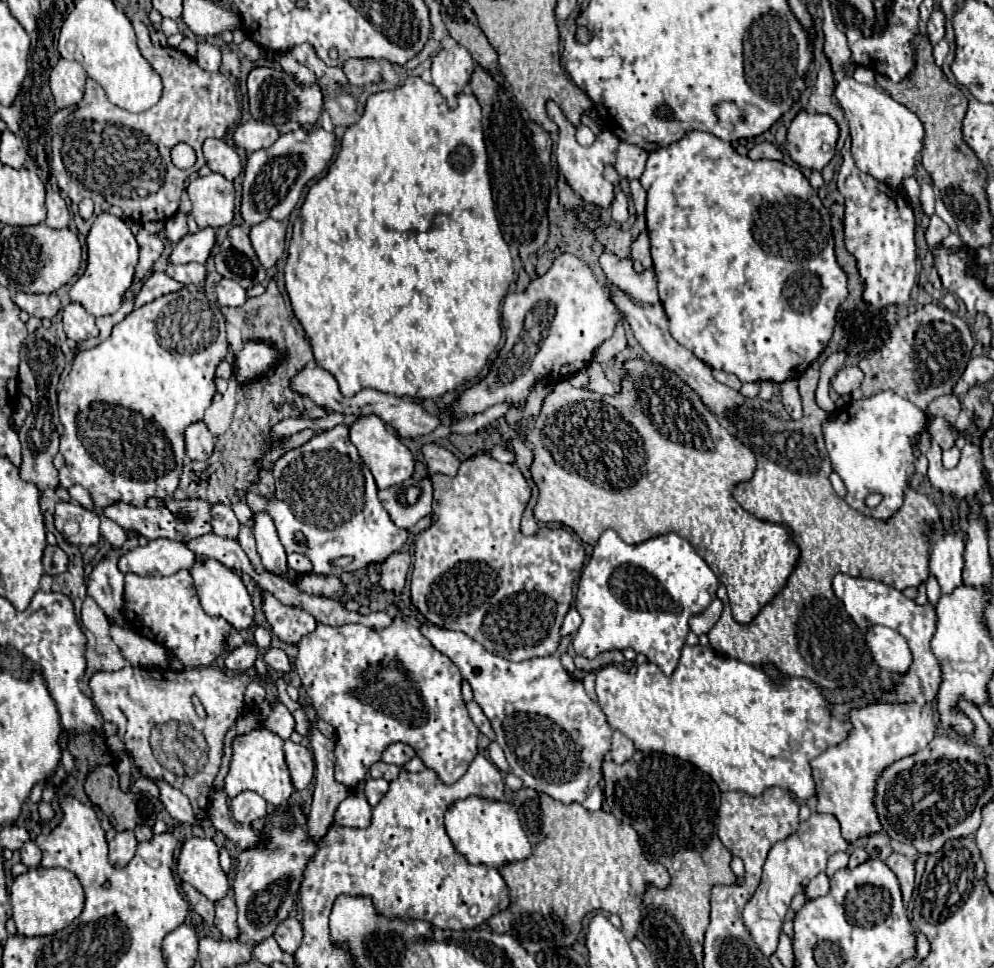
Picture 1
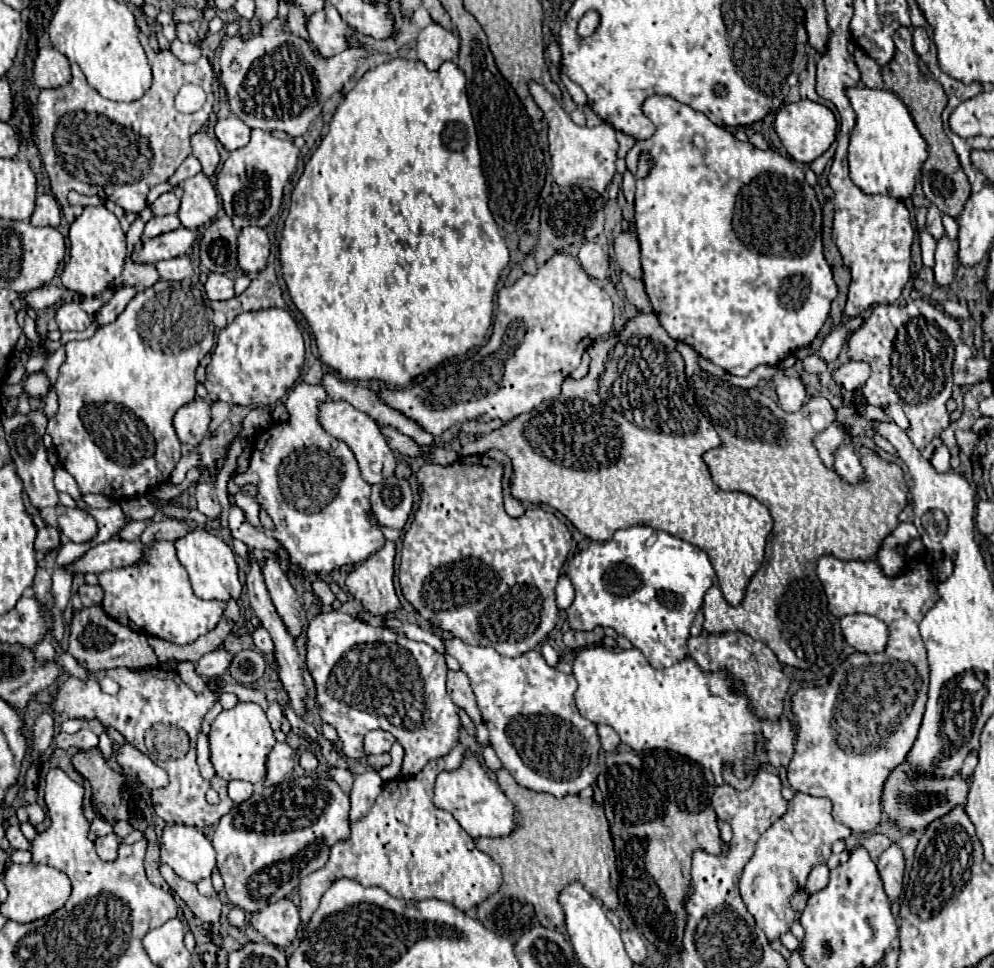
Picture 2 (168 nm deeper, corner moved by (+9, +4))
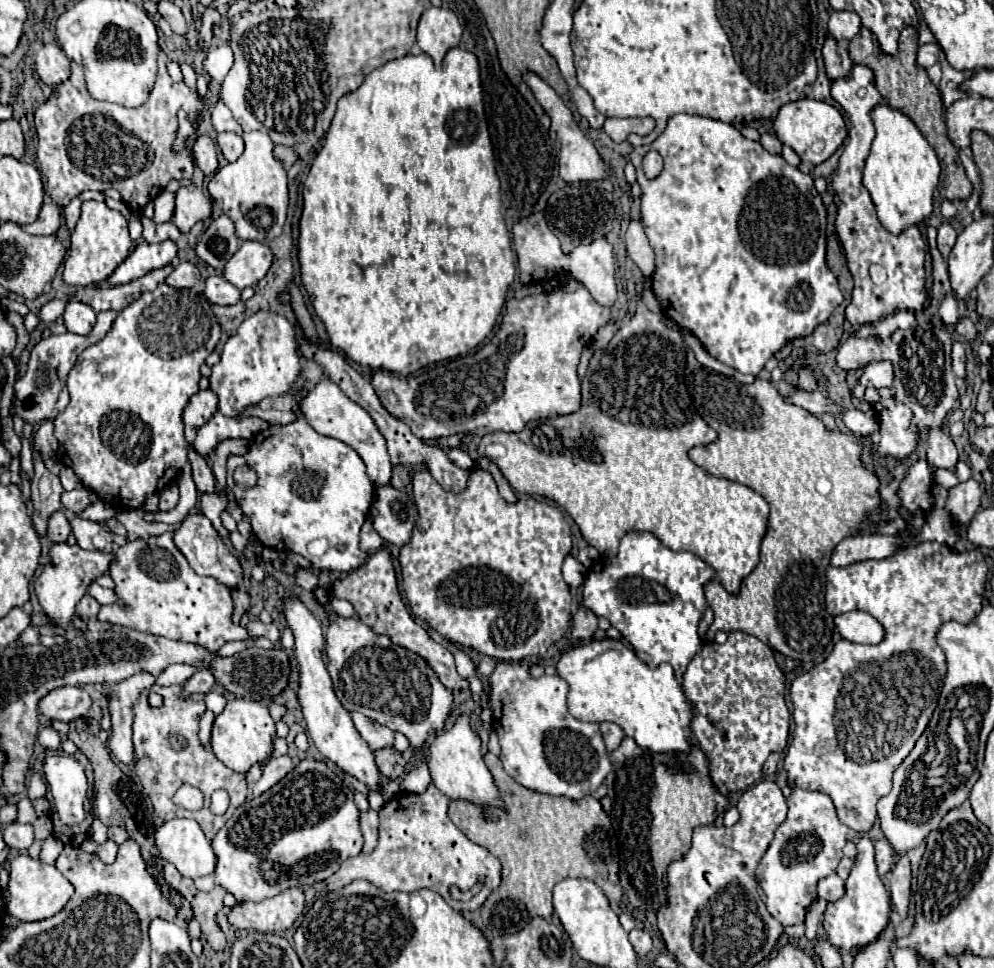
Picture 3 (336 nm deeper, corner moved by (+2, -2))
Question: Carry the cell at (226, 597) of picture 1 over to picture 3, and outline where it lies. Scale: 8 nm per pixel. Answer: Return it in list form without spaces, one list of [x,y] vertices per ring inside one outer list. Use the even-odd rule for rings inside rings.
[[[192,512],[180,522],[178,530],[174,530],[174,544],[186,556],[188,564],[192,566],[192,570],[196,574],[214,576],[218,582],[224,582],[224,586],[228,586],[228,588],[236,588],[242,582],[240,562],[230,554],[228,546],[224,544],[224,540],[218,536],[214,526],[202,512]]]

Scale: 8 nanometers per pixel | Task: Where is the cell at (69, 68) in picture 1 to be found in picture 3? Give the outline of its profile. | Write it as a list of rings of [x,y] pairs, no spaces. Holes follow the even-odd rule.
[[[44,44],[36,54],[34,54],[34,64],[40,80],[44,84],[60,84],[68,80],[70,76],[70,60],[66,58],[64,50],[56,44]]]

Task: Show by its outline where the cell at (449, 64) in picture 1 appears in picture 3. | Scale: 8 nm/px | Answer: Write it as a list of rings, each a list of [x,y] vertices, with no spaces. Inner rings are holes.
[[[432,4],[424,8],[416,32],[418,46],[422,48],[422,52],[432,56],[436,68],[440,68],[444,54],[452,46],[458,46],[462,38],[462,26],[458,22],[458,16],[446,6],[436,8]]]

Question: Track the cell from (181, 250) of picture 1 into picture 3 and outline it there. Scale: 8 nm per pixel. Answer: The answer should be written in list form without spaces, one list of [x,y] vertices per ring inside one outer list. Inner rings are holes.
[[[158,242],[158,244],[138,244],[128,258],[102,282],[94,284],[94,288],[110,288],[110,286],[120,286],[120,284],[128,284],[136,278],[142,278],[144,274],[148,274],[150,270],[162,268],[170,262],[174,262],[176,258],[176,244],[174,242]]]

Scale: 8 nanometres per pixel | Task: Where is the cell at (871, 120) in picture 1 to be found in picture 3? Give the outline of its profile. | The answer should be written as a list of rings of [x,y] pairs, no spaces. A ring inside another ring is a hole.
[[[880,104],[872,110],[872,120],[876,126],[876,138],[866,160],[866,190],[872,196],[880,224],[888,232],[900,234],[902,230],[930,218],[940,162],[922,132],[906,114],[888,104]]]

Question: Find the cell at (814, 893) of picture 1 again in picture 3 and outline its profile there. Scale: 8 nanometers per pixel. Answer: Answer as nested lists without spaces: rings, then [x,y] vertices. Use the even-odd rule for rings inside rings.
[[[830,874],[818,882],[818,896],[826,902],[836,902],[844,896],[844,880],[838,874]]]

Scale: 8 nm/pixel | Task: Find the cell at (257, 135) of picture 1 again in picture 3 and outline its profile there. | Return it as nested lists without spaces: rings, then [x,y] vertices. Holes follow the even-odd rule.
[[[232,132],[218,134],[216,142],[218,142],[218,146],[220,146],[220,150],[222,150],[222,154],[224,154],[224,158],[226,158],[228,162],[238,160],[240,154],[242,154],[242,150],[244,150],[244,142],[242,142],[242,138],[236,136],[236,134],[232,134]]]

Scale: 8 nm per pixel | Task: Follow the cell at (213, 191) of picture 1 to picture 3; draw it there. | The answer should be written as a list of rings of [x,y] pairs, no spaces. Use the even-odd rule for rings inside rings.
[[[194,184],[178,188],[176,198],[174,198],[174,212],[172,212],[170,222],[182,234],[188,234],[190,228],[196,222],[210,218],[210,214],[212,214],[210,198],[206,198],[200,188],[196,188]]]

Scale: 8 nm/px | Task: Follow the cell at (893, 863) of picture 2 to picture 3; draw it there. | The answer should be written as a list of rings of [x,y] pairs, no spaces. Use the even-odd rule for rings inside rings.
[[[902,854],[894,866],[894,870],[890,872],[888,878],[888,888],[890,888],[890,898],[894,904],[894,912],[900,918],[908,916],[908,904],[912,896],[911,889],[911,864],[906,854]]]

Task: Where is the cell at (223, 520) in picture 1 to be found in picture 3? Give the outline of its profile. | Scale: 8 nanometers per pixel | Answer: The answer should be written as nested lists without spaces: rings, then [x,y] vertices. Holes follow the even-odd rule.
[[[188,444],[188,462],[192,466],[192,480],[198,488],[198,492],[212,492],[214,490],[212,468],[208,466],[208,460],[192,448],[192,444]]]

